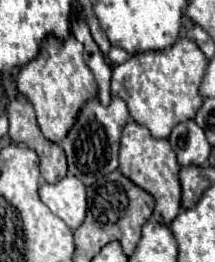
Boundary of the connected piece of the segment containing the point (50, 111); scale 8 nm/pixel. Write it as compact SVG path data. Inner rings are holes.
M68 35L66 39L46 37L40 45L38 57L28 61L16 77L18 91L32 103L36 111L36 121L42 135L54 143L60 143L66 137L82 105L98 93L94 75L84 63L82 53L84 47L74 35Z

